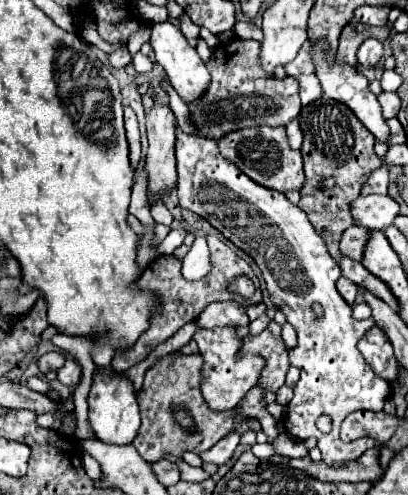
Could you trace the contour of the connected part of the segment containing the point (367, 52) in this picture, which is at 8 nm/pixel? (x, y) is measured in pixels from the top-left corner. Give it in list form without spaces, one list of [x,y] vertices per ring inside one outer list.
[[[367,38],[357,50],[357,58],[361,66],[375,66],[381,56],[383,56],[383,44],[373,38]]]

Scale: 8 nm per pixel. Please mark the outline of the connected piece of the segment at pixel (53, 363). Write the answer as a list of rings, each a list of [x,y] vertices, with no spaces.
[[[47,352],[47,354],[43,354],[43,356],[37,360],[37,364],[39,364],[39,370],[41,370],[43,374],[47,374],[47,372],[51,372],[51,370],[59,370],[65,360],[67,360],[67,358],[65,358],[63,352]]]

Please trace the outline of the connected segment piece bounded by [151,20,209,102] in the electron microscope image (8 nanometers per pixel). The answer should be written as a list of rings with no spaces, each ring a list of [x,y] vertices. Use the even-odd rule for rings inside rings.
[[[171,20],[153,24],[151,26],[151,46],[155,50],[155,60],[163,66],[171,86],[179,92],[179,96],[185,102],[197,100],[207,90],[207,86],[209,86],[209,72],[205,68],[205,62],[199,58],[195,46],[189,44],[189,40],[179,30],[179,26],[175,26]]]

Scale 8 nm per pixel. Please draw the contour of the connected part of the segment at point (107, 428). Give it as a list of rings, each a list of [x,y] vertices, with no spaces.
[[[97,366],[89,392],[89,420],[99,440],[109,444],[129,444],[139,430],[139,406],[133,382],[111,366]]]

